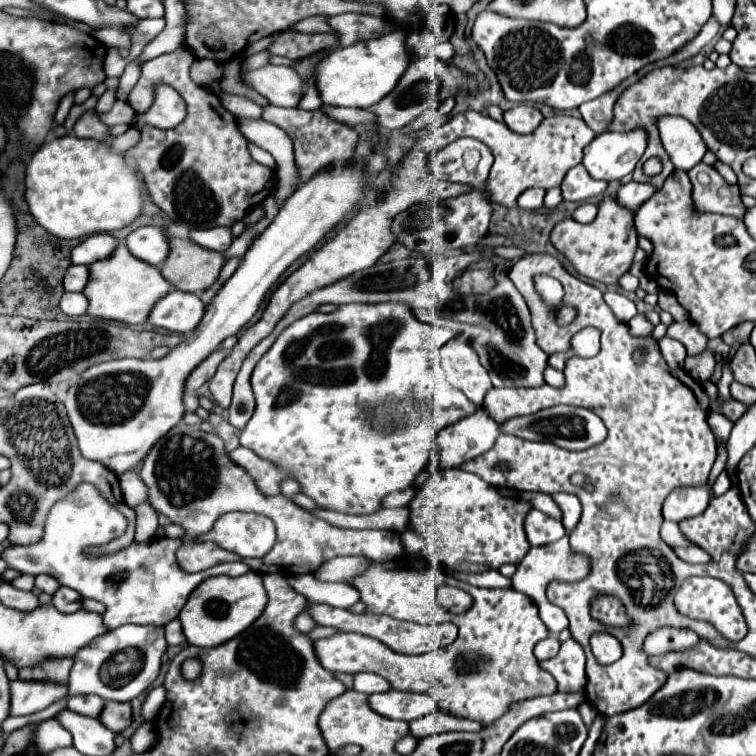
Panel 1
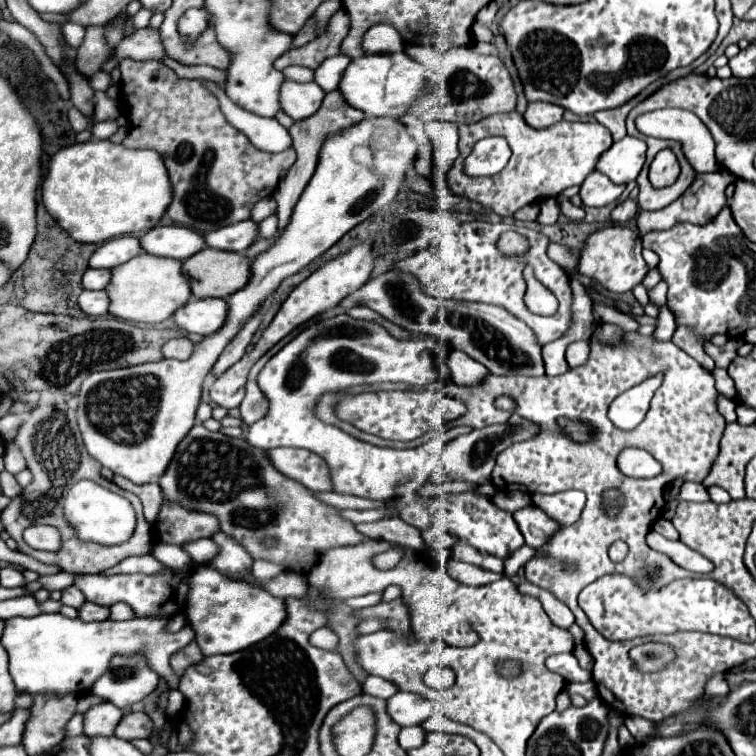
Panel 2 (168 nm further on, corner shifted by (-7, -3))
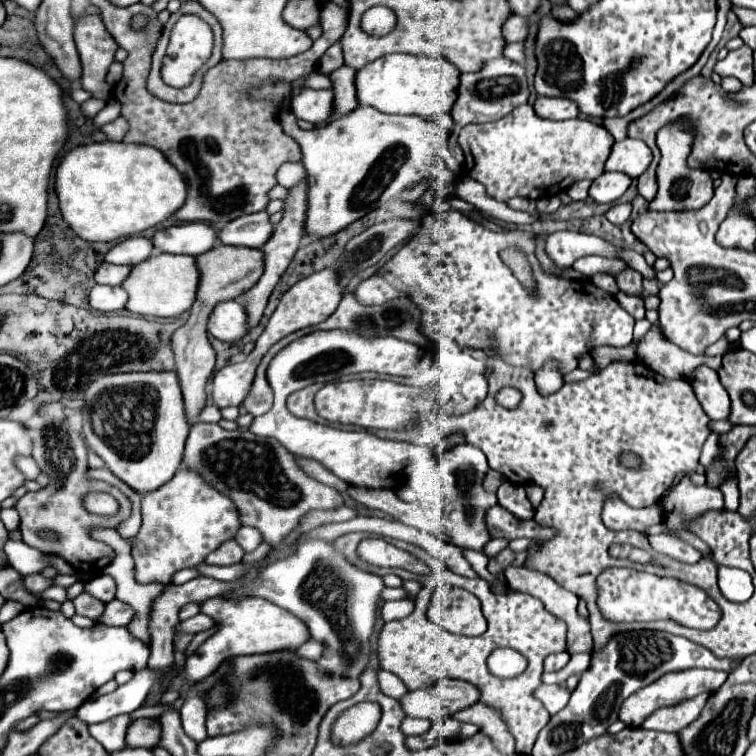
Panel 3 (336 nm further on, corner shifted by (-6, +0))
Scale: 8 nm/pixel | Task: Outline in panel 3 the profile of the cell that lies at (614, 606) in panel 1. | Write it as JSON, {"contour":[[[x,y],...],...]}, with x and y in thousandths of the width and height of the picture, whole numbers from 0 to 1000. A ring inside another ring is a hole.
{"contour":[[[831,751],[802,754],[802,759],[791,765],[791,804],[810,823],[857,823],[889,817],[894,823],[902,823],[902,828],[926,833],[944,831],[952,817],[950,799],[929,780],[892,765],[873,765]]]}

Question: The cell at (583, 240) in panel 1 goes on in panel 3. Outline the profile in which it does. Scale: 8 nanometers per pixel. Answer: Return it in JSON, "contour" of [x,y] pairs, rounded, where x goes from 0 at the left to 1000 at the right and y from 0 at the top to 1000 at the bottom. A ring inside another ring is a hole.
{"contour":[[[831,354],[828,360],[823,360],[823,362],[817,362],[815,365],[815,373],[817,373],[817,378],[820,378],[820,384],[825,386],[825,389],[833,389],[833,392],[847,392],[849,389],[849,365],[841,360],[841,357],[836,357],[836,354]]]}

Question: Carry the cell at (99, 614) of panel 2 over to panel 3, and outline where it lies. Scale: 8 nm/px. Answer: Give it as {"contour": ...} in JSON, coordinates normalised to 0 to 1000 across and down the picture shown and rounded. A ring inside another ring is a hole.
{"contour":[[[148,794],[146,799],[140,799],[140,807],[132,817],[135,825],[143,828],[169,828],[177,820],[177,807],[175,802],[159,796],[159,794]]]}

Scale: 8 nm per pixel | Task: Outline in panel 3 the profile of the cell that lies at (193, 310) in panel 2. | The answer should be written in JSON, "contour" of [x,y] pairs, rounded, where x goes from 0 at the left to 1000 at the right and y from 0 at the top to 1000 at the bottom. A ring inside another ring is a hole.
{"contour":[[[312,397],[291,399],[275,423],[275,439],[296,452],[315,452],[328,442],[328,415]]]}

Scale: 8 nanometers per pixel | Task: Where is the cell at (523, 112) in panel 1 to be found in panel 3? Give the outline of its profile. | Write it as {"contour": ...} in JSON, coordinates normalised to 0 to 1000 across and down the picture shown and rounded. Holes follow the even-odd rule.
{"contour":[[[712,127],[706,135],[706,146],[714,156],[725,159],[754,159],[765,156],[767,146],[754,130],[720,130]]]}

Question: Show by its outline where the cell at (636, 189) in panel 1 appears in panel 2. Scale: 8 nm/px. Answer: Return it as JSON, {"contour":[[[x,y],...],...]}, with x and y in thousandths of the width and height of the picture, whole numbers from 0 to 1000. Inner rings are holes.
{"contour":[[[829,263],[824,269],[819,269],[811,279],[808,279],[808,292],[813,295],[829,295],[832,290],[837,290],[845,279],[845,271],[837,263]]]}

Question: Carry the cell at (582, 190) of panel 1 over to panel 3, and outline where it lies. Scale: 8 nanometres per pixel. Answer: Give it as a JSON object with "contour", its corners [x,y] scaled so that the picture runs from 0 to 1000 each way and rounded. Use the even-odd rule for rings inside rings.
{"contour":[[[799,228],[791,233],[780,246],[780,262],[799,270],[799,267],[815,267],[833,246],[833,235],[823,228]]]}

